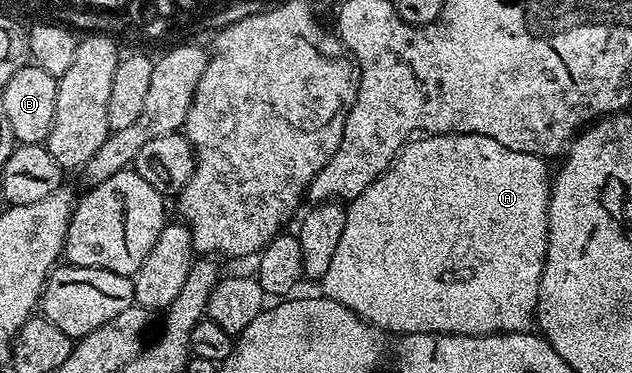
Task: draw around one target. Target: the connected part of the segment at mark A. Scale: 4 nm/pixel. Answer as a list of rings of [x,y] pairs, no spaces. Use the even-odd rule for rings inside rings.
[[[438,133],[410,140],[394,157],[387,172],[375,179],[367,191],[348,202],[343,236],[339,238],[339,247],[335,247],[335,256],[331,258],[331,267],[327,267],[327,275],[319,279],[320,292],[389,333],[458,333],[481,337],[485,333],[530,332],[537,320],[537,296],[549,234],[551,169],[549,173],[545,165],[548,164],[542,158],[523,151],[511,151],[511,147],[503,147],[503,143],[495,143],[495,139],[482,133]]]

